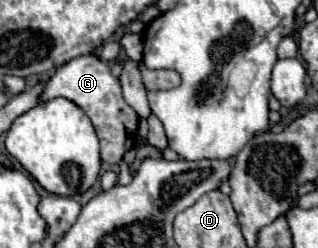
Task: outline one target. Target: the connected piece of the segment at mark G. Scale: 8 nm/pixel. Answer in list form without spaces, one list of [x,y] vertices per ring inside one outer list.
[[[97,55],[75,57],[73,61],[69,61],[69,65],[61,65],[61,69],[57,69],[57,73],[49,77],[39,101],[51,101],[57,97],[73,101],[77,107],[81,107],[87,113],[101,143],[101,161],[115,165],[123,159],[125,151],[129,151],[135,145],[139,117],[125,103],[121,95],[119,79],[111,75],[109,67]]]

